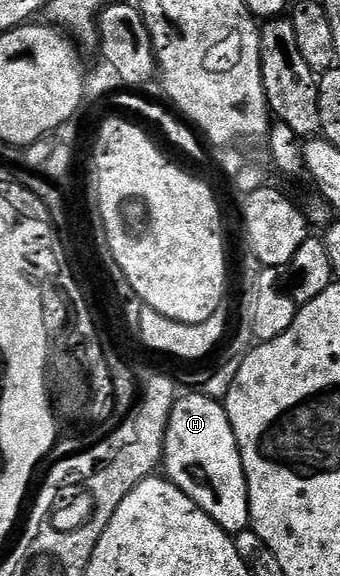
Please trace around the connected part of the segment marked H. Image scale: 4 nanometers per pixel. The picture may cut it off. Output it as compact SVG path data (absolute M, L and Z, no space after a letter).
M202 391L187 393L175 402L167 430L163 439L162 468L167 468L166 476L178 487L197 507L201 507L212 517L226 533L238 535L251 524L249 515L249 495L245 483L245 471L241 463L241 451L237 447L237 439L233 435L233 427L227 418L227 410L218 400L207 397Z

